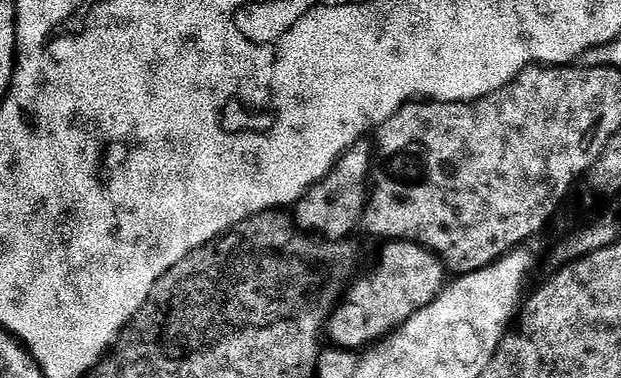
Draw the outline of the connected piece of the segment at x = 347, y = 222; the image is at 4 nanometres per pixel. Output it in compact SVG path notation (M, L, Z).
M358 142L342 154L332 170L318 184L305 191L295 205L295 219L302 232L316 234L327 240L352 237L365 215L367 189L371 184L371 148Z

